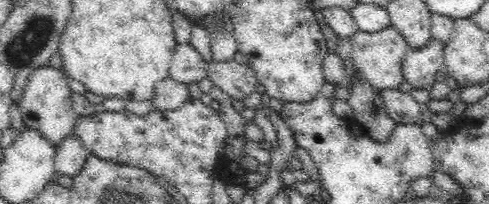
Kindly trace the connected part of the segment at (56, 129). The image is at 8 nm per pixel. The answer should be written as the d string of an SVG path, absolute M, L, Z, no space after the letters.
M50 63L36 67L23 86L22 100L19 104L23 125L40 130L57 146L71 136L78 118L72 102L71 77L68 75L64 68L55 67Z

